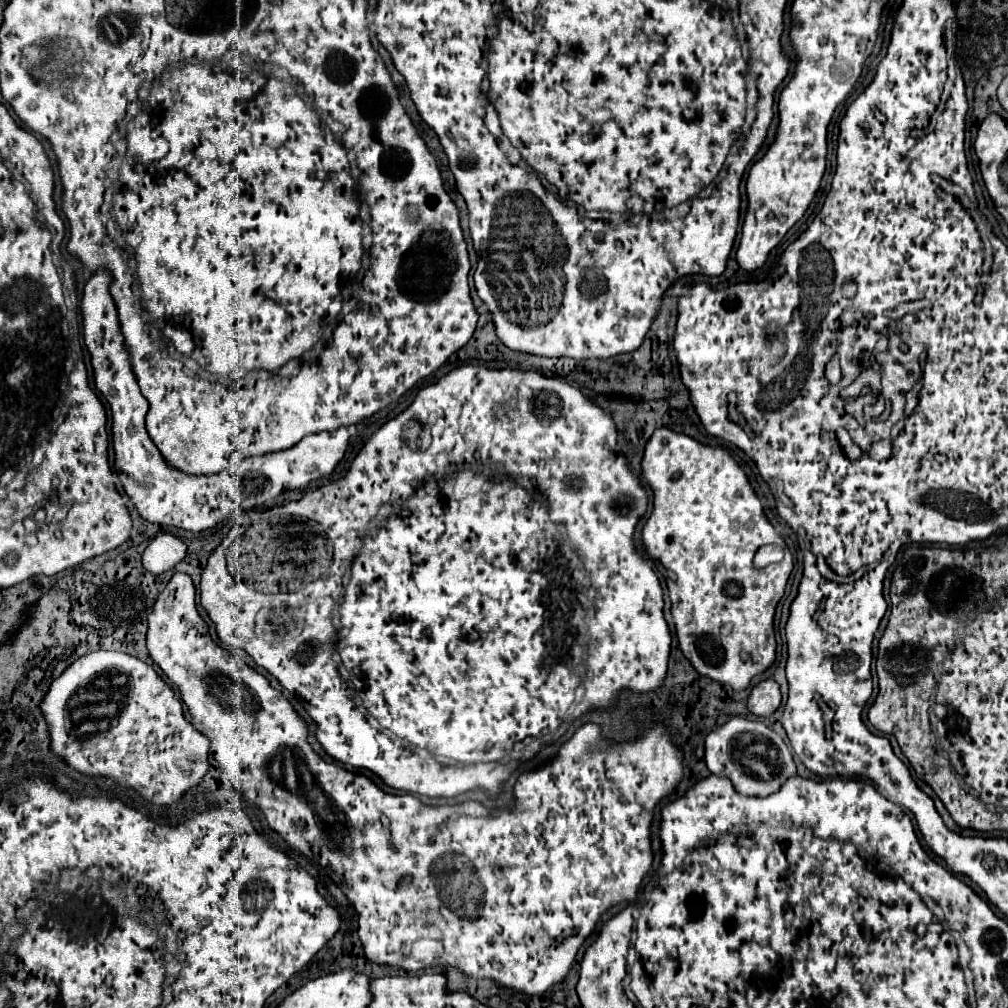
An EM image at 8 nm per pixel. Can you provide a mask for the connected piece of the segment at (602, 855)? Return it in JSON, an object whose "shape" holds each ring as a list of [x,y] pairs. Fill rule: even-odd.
{"shape":[[[174,573],[174,577],[168,581],[166,589],[158,595],[152,613],[148,615],[148,633],[146,633],[146,647],[150,651],[152,661],[168,675],[168,679],[178,685],[180,695],[184,699],[184,703],[188,705],[190,715],[200,723],[202,733],[210,739],[212,747],[208,753],[208,761],[212,767],[222,769],[222,773],[226,775],[226,779],[232,783],[232,787],[236,787],[238,793],[244,793],[246,799],[254,805],[258,805],[262,809],[262,813],[266,815],[270,827],[292,847],[296,847],[298,851],[302,851],[306,857],[320,861],[324,867],[330,869],[330,877],[338,883],[338,887],[342,887],[342,891],[346,893],[346,897],[352,901],[352,905],[358,911],[358,937],[364,945],[364,953],[370,961],[378,963],[378,965],[394,965],[394,967],[402,967],[406,971],[420,971],[426,967],[436,967],[436,965],[450,965],[450,967],[458,967],[464,973],[472,975],[472,977],[488,977],[504,987],[522,991],[526,995],[538,995],[542,997],[554,983],[562,981],[570,969],[570,965],[574,963],[574,957],[580,949],[580,945],[592,935],[598,919],[602,917],[602,913],[606,913],[612,905],[616,905],[618,901],[635,901],[638,895],[640,883],[644,879],[644,875],[650,871],[652,867],[652,849],[650,849],[650,825],[652,825],[652,817],[654,817],[654,807],[656,803],[666,797],[670,791],[676,789],[676,785],[682,779],[682,753],[680,749],[670,741],[670,735],[666,731],[664,725],[648,725],[648,731],[642,739],[634,741],[634,743],[624,743],[624,745],[612,745],[608,741],[604,741],[600,737],[600,727],[594,723],[586,723],[584,727],[580,727],[574,737],[562,745],[560,755],[546,763],[544,767],[532,771],[532,773],[524,773],[520,775],[518,785],[514,787],[514,795],[516,795],[516,805],[512,811],[504,813],[496,813],[490,811],[476,803],[476,801],[466,801],[460,805],[442,805],[442,807],[426,807],[424,803],[420,803],[420,799],[416,799],[414,795],[390,795],[384,793],[382,789],[378,789],[368,777],[358,775],[358,773],[350,773],[338,765],[330,765],[324,763],[308,745],[306,737],[308,737],[308,729],[306,723],[298,717],[298,713],[292,709],[292,705],[286,701],[286,697],[276,691],[274,687],[270,687],[270,683],[266,681],[266,677],[262,677],[260,673],[256,673],[254,669],[244,665],[244,671],[240,669],[242,661],[232,657],[230,651],[222,649],[220,645],[216,645],[212,641],[212,637],[208,635],[208,625],[204,623],[204,619],[200,617],[198,609],[196,609],[196,589],[192,585],[192,579],[186,573]],[[426,941],[430,941],[426,945],[428,951],[418,951],[412,953],[414,945],[420,943],[420,947],[424,947]]]}

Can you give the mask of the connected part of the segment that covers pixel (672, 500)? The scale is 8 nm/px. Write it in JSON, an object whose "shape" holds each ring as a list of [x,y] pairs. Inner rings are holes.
{"shape":[[[660,427],[646,445],[642,475],[654,491],[654,511],[644,525],[642,541],[650,559],[662,567],[660,573],[668,585],[678,645],[700,675],[742,691],[750,685],[754,675],[766,671],[774,663],[774,613],[794,567],[792,555],[784,555],[780,563],[764,569],[752,567],[754,553],[762,545],[776,543],[786,547],[786,543],[766,519],[762,503],[750,487],[746,473],[726,449],[702,445],[688,435]],[[724,623],[732,623],[730,635],[722,635],[720,629]]]}

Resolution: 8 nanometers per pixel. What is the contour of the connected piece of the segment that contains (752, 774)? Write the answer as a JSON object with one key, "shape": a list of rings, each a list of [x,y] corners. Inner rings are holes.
{"shape":[[[732,717],[724,725],[714,727],[704,741],[706,765],[712,773],[724,773],[742,795],[766,797],[780,789],[780,785],[796,775],[790,747],[778,733],[766,727],[762,721],[750,721],[746,717]]]}

